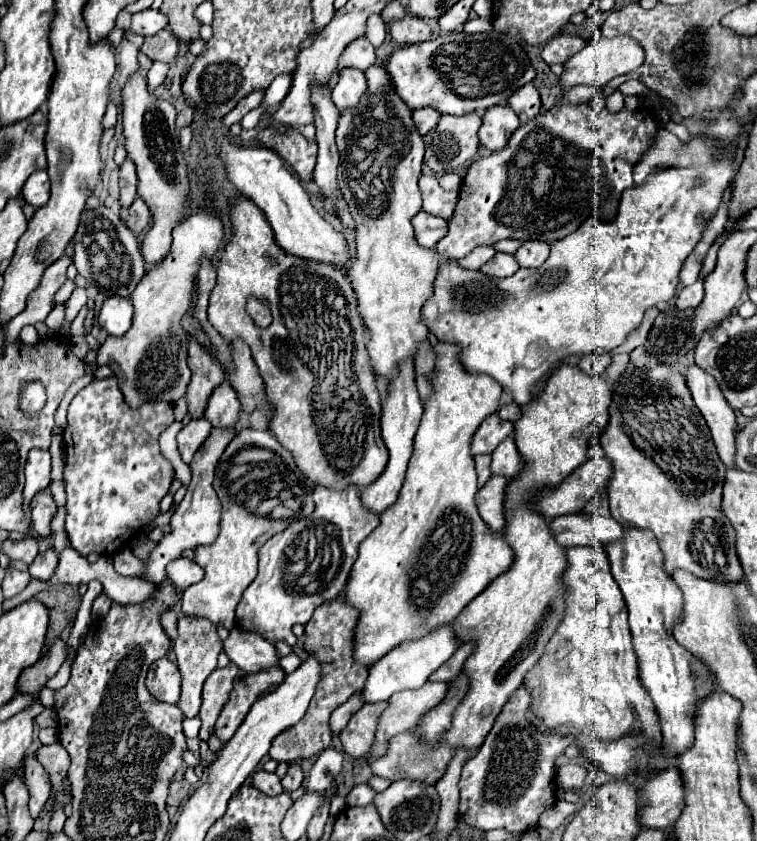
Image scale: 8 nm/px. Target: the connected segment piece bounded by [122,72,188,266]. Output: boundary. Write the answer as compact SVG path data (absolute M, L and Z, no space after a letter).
M136 72L128 78L122 90L122 116L124 116L126 150L138 170L138 196L144 198L154 216L154 224L140 244L144 262L152 266L164 254L168 254L168 246L172 244L170 230L176 222L180 222L180 218L186 212L184 200L188 192L188 178L186 178L184 154L174 126L176 110L172 104L154 98L146 90L146 78Z

